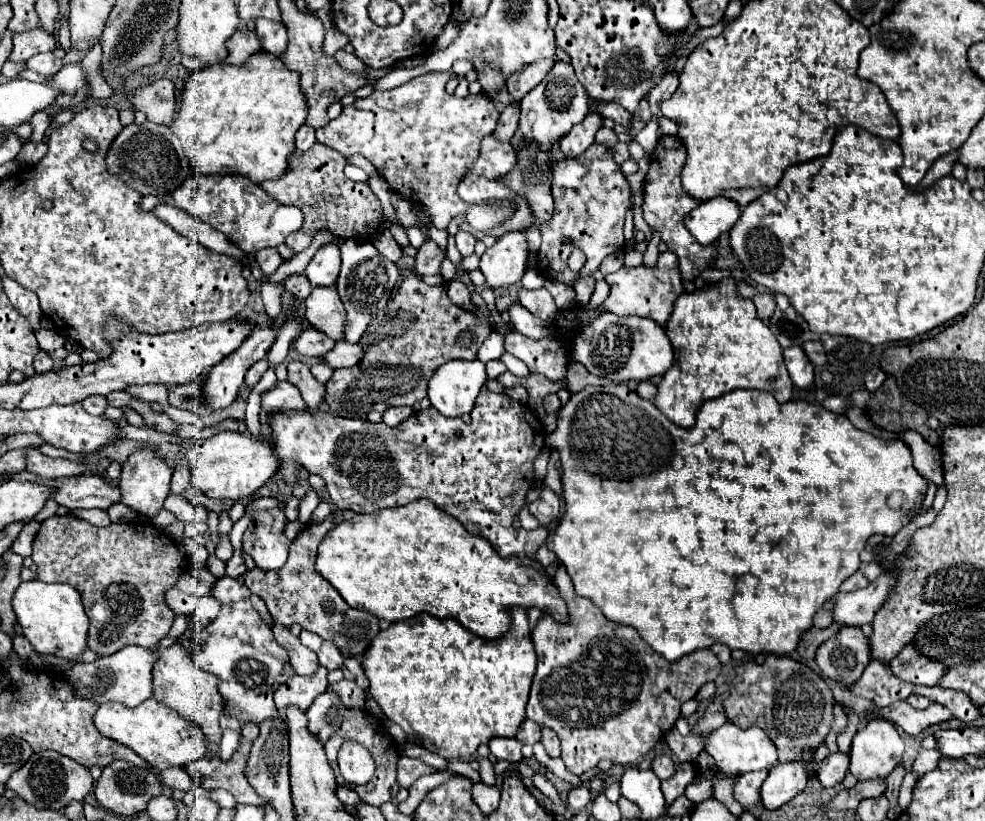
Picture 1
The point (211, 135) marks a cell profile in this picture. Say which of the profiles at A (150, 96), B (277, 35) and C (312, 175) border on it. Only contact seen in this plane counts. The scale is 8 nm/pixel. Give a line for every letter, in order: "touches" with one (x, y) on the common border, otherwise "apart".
A: touches (174, 115)
B: touches (270, 52)
C: touches (288, 163)

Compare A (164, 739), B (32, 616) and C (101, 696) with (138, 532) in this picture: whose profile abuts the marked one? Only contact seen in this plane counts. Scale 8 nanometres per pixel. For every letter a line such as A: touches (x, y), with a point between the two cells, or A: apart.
A: apart
B: touches (80, 598)
C: touches (129, 644)

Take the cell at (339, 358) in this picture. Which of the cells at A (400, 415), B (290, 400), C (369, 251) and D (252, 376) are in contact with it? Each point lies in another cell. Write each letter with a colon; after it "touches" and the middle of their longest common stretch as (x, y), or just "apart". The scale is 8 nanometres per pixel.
A: apart
B: apart
C: touches (351, 342)
D: apart

